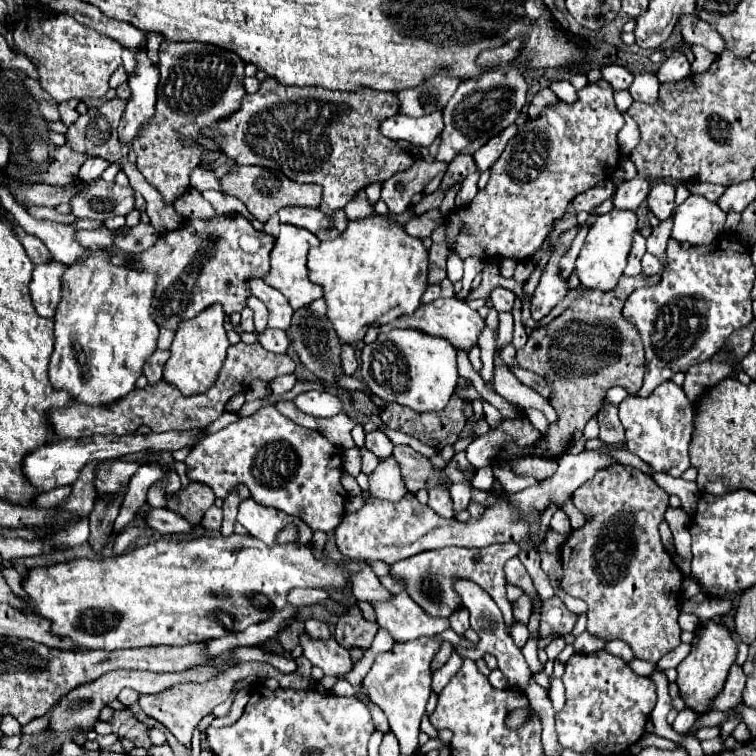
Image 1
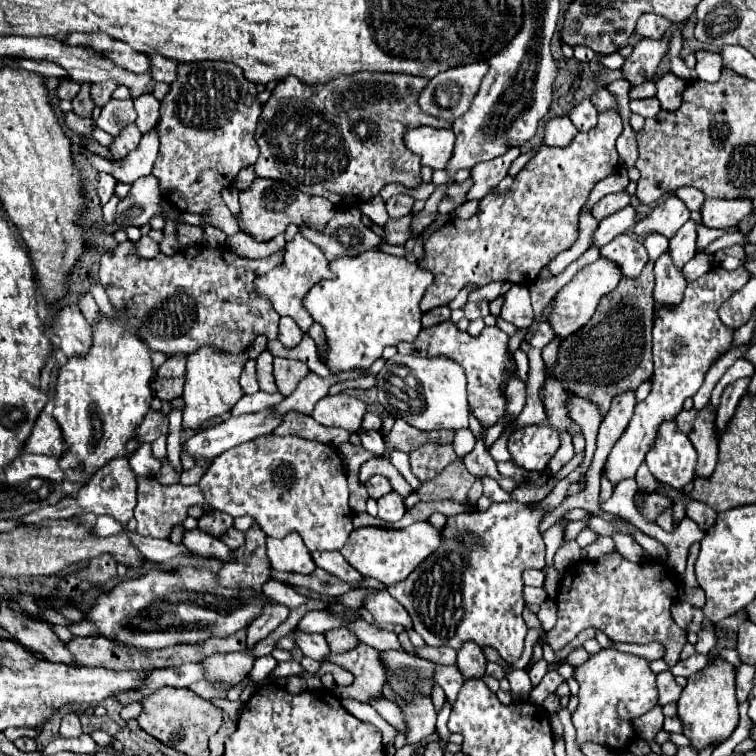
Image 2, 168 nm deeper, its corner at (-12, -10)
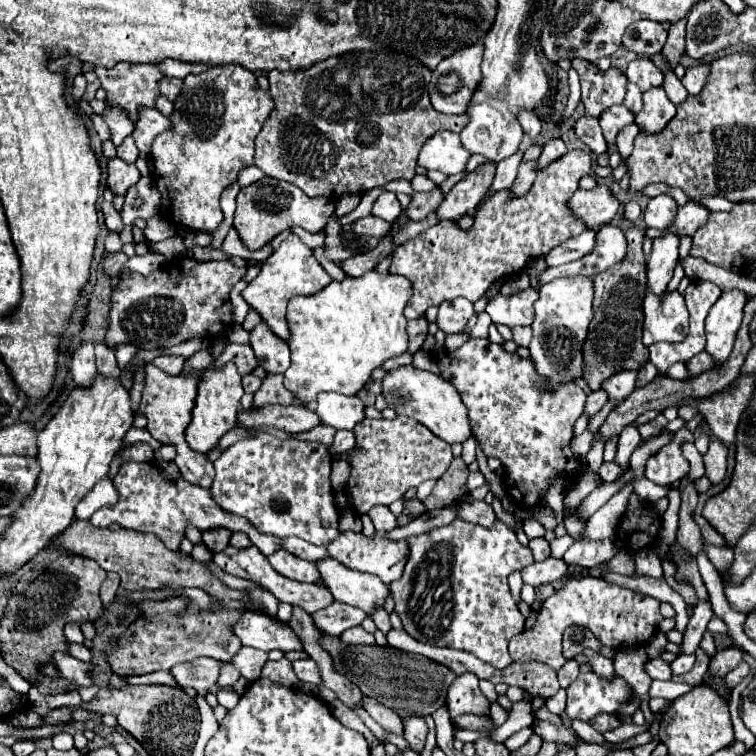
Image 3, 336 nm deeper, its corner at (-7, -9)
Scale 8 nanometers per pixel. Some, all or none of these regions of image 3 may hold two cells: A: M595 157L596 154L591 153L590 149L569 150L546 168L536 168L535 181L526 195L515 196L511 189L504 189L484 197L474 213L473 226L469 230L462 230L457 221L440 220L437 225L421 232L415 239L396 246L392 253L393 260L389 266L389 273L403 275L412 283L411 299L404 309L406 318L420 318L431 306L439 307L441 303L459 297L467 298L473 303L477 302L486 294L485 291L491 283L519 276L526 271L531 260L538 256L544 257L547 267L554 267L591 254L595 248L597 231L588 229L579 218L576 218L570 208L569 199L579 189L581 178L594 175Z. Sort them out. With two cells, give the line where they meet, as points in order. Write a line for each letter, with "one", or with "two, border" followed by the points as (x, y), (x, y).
A: two, border (588, 229), (569, 237), (543, 256)

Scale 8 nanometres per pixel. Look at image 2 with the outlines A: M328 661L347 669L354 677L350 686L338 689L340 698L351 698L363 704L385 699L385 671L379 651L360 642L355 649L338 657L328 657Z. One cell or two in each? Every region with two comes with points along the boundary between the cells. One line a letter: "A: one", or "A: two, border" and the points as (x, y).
A: one

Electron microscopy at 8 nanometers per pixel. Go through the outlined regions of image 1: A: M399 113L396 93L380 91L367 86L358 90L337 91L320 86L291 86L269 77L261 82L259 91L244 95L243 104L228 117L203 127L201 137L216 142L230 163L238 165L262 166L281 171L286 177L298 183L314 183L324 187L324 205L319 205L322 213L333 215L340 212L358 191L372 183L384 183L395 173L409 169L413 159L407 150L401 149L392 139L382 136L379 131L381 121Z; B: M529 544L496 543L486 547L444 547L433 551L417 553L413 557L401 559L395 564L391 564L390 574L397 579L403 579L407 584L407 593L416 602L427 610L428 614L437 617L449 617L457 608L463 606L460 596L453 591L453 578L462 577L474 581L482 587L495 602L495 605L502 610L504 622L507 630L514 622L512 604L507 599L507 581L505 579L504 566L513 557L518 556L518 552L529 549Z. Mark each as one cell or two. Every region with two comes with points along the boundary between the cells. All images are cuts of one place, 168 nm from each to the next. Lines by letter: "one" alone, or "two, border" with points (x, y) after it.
A: one
B: one

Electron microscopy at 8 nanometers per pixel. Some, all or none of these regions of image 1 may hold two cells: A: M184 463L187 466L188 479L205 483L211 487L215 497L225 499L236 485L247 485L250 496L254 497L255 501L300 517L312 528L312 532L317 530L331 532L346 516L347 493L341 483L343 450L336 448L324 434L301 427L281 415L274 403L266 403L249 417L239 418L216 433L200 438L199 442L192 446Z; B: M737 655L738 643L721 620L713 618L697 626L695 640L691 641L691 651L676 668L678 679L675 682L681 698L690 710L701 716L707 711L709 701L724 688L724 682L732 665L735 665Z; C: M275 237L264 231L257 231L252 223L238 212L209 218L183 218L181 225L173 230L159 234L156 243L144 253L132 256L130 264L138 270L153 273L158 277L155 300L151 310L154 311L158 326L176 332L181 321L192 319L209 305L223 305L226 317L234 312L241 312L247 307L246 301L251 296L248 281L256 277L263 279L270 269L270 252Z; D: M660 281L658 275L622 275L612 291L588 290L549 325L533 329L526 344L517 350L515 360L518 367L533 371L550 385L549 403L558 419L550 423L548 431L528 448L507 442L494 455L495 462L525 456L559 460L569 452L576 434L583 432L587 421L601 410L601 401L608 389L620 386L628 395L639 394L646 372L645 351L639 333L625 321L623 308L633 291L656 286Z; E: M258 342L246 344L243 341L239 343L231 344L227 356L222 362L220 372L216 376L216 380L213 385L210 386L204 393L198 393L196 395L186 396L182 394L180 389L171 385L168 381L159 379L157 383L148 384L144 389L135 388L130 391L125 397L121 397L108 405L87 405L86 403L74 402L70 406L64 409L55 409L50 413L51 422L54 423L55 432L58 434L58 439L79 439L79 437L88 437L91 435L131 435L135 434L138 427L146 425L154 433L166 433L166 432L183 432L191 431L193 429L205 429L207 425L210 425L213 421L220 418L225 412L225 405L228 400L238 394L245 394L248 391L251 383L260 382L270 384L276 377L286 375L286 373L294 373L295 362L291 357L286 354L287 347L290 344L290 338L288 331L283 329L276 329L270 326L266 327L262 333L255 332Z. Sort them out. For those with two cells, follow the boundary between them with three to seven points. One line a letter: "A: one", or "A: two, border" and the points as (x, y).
A: one
B: one
C: one
D: one
E: two, border (256, 342), (259, 342), (272, 352), (285, 352)

